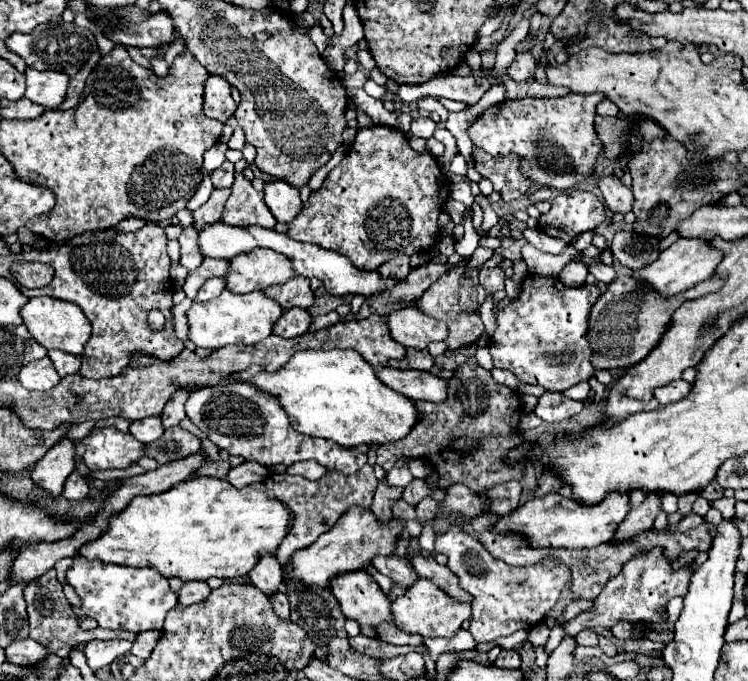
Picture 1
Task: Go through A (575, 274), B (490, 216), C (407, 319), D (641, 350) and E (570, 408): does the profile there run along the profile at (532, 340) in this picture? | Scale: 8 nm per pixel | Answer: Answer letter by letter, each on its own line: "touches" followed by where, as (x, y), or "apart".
A: touches (568, 285)
B: apart
C: apart
D: touches (587, 332)
E: touches (554, 391)

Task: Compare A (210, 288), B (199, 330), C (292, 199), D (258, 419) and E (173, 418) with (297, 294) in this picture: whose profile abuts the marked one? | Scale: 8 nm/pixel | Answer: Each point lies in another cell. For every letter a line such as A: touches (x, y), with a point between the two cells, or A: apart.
A: apart
B: touches (273, 299)
C: apart
D: apart
E: apart

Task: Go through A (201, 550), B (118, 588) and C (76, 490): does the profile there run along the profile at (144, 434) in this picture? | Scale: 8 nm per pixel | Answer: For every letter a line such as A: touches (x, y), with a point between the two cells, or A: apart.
A: apart
B: apart
C: apart

